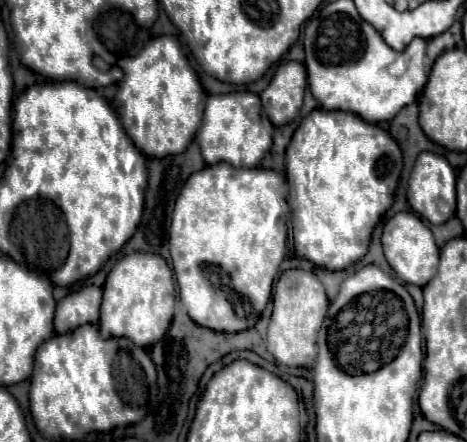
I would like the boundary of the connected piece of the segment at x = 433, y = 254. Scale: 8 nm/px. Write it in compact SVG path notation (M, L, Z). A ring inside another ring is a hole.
M406 211L404 213L396 213L394 217L390 217L386 221L384 233L382 233L382 247L384 247L386 261L390 263L394 273L404 283L412 283L412 285L424 287L434 277L436 267L438 267L438 247L434 243L432 231L414 213L406 213Z

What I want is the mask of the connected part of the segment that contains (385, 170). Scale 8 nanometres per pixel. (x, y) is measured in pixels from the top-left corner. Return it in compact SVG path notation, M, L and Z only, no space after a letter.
M314 109L294 131L286 149L286 180L289 187L294 249L300 257L332 271L346 269L368 251L372 229L385 216L394 199L402 169L402 153L396 141L380 127L366 123L354 113Z

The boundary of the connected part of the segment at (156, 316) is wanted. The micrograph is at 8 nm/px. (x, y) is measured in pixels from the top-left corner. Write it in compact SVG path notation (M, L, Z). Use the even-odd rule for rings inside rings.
M134 253L122 257L108 273L104 283L104 299L100 309L100 335L102 339L126 337L138 347L150 347L162 339L170 327L174 313L174 281L172 271L160 255Z

